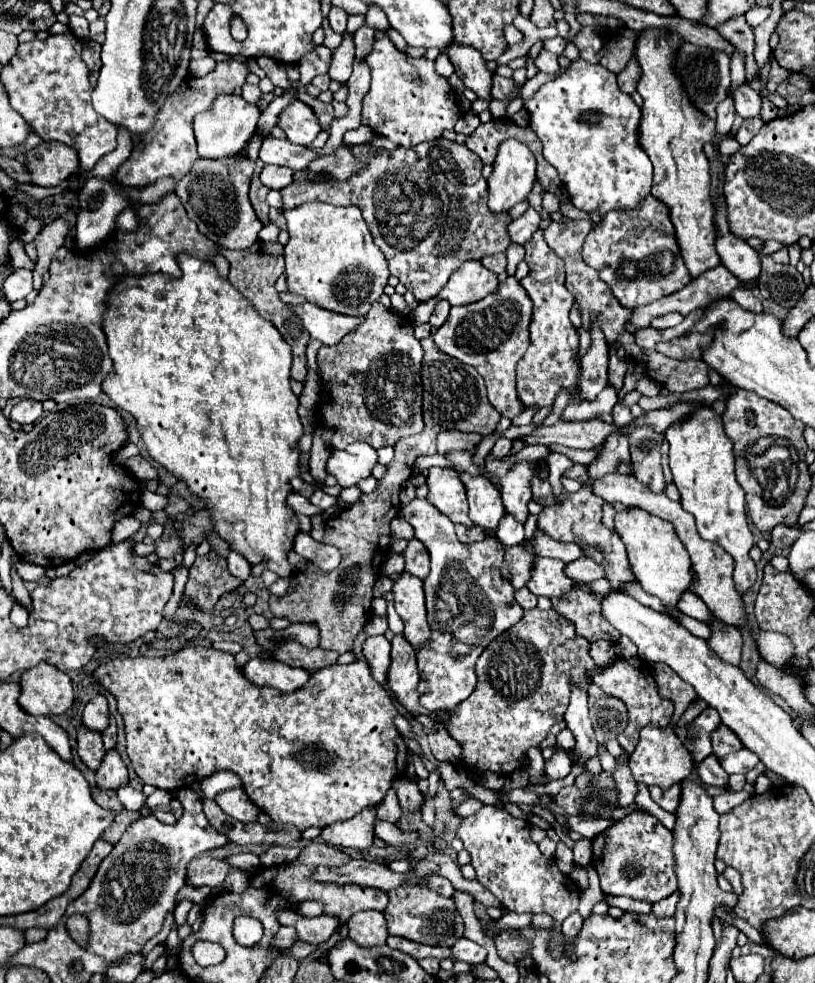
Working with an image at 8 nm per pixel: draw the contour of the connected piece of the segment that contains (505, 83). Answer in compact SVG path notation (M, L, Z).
M495 74L493 78L493 88L491 88L491 96L497 98L497 100L507 100L513 96L513 90L515 90L515 82L513 78L503 78L499 74Z

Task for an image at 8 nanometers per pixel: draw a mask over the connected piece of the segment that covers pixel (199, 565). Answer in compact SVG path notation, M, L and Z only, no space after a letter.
M209 552L207 556L197 558L189 568L185 600L195 604L201 612L209 612L225 592L231 592L237 586L241 586L241 580L227 572L227 560Z

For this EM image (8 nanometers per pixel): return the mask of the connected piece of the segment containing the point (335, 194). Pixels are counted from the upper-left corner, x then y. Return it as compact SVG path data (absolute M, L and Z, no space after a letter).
M437 138L413 148L379 152L373 152L369 144L347 148L353 156L365 158L365 166L357 174L337 182L325 174L309 176L305 170L295 172L293 184L281 190L281 210L291 210L313 200L333 206L355 204L363 212L375 244L383 250L389 272L397 276L419 302L437 296L451 272L465 260L481 260L487 254L505 252L509 248L511 238L507 226L511 218L509 214L491 214L487 208L487 182L481 176L483 164L465 144Z

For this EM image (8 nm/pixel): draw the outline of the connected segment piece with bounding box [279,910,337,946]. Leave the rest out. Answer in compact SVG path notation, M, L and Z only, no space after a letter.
M283 910L279 914L279 922L283 926L293 926L297 930L299 940L309 942L313 946L327 942L337 928L337 918L327 918L323 914L315 918L307 918L297 910Z

